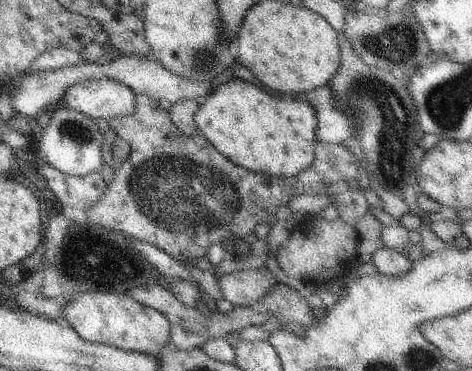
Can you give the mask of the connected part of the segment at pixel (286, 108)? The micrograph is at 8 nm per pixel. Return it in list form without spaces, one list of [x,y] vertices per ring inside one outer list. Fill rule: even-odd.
[[[230,80],[216,87],[200,102],[194,123],[198,132],[232,163],[253,172],[278,177],[299,174],[312,165],[317,144],[316,108],[302,97],[279,99],[244,80]]]

